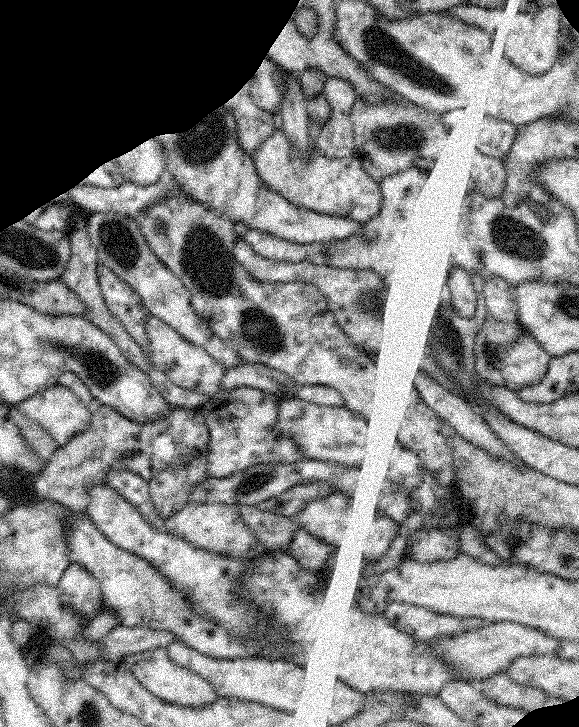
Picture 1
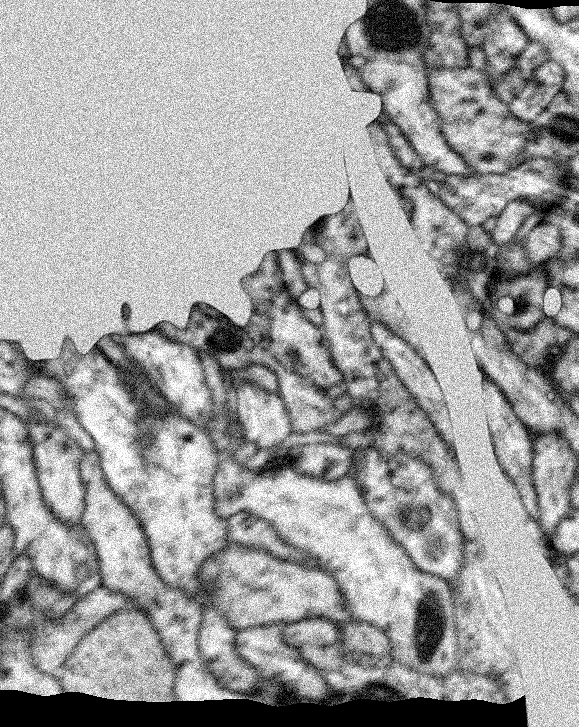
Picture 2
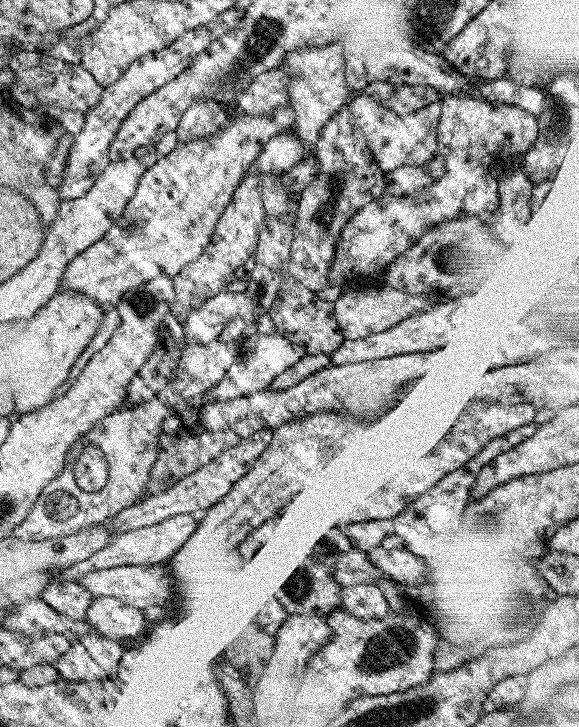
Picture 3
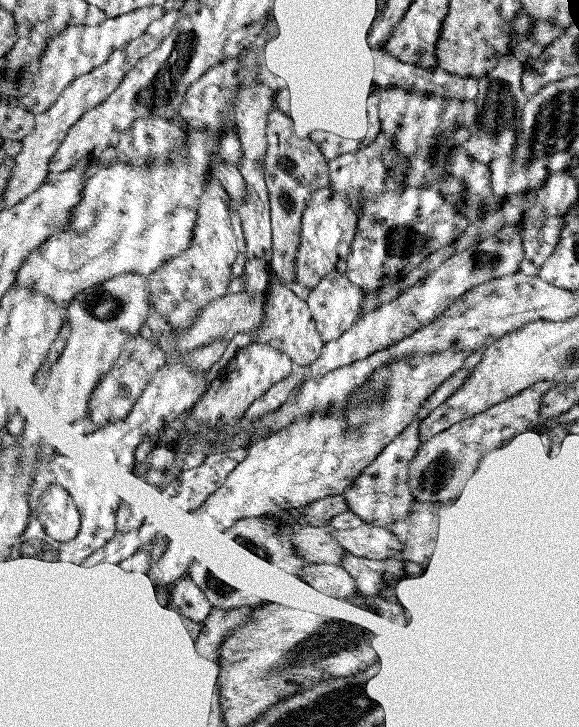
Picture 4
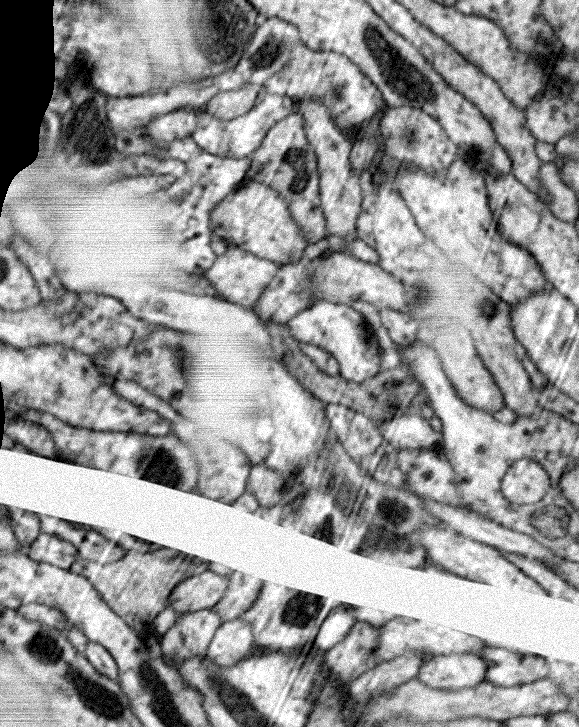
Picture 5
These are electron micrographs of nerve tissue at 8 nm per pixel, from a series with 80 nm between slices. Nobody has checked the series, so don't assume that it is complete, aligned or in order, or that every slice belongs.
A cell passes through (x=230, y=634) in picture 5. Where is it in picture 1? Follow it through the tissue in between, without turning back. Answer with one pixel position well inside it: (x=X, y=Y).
(x=499, y=300)

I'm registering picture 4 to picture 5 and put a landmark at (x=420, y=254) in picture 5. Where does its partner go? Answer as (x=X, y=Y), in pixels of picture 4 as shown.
(x=193, y=267)

